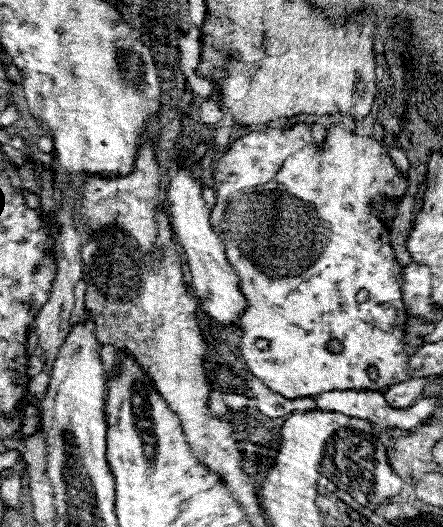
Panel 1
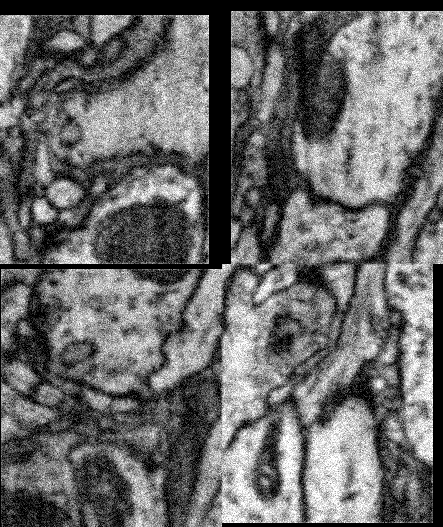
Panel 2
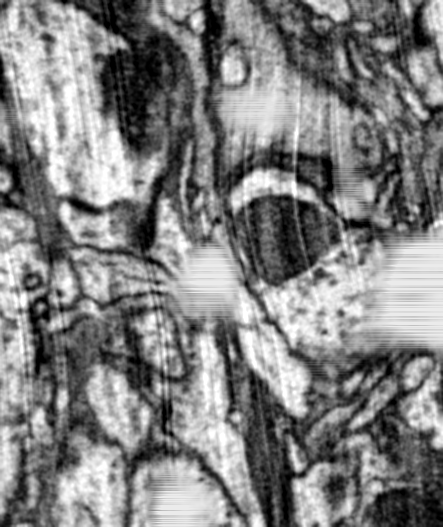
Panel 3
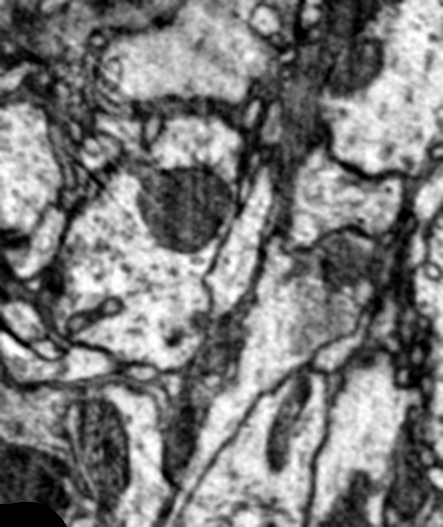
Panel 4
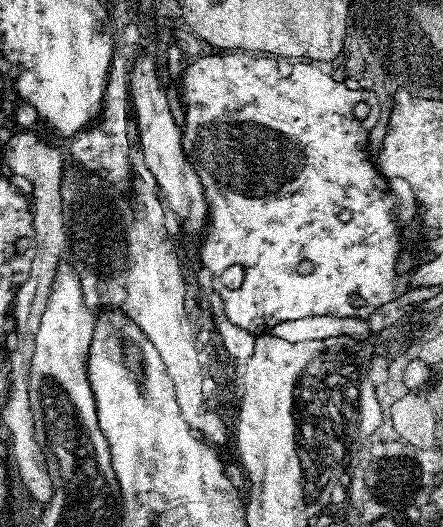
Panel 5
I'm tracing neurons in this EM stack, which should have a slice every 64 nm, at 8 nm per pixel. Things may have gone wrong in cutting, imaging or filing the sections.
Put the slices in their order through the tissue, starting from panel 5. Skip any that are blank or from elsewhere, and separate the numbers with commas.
5, 1, 4, 2, 3

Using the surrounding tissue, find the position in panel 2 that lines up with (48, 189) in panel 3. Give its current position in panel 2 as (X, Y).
(403, 201)

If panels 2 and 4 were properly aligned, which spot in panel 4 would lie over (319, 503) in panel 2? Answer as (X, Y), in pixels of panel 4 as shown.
(325, 493)

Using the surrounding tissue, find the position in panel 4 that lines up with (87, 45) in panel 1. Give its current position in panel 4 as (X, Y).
(407, 48)

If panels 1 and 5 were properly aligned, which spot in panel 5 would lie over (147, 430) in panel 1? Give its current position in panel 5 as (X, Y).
(146, 395)

